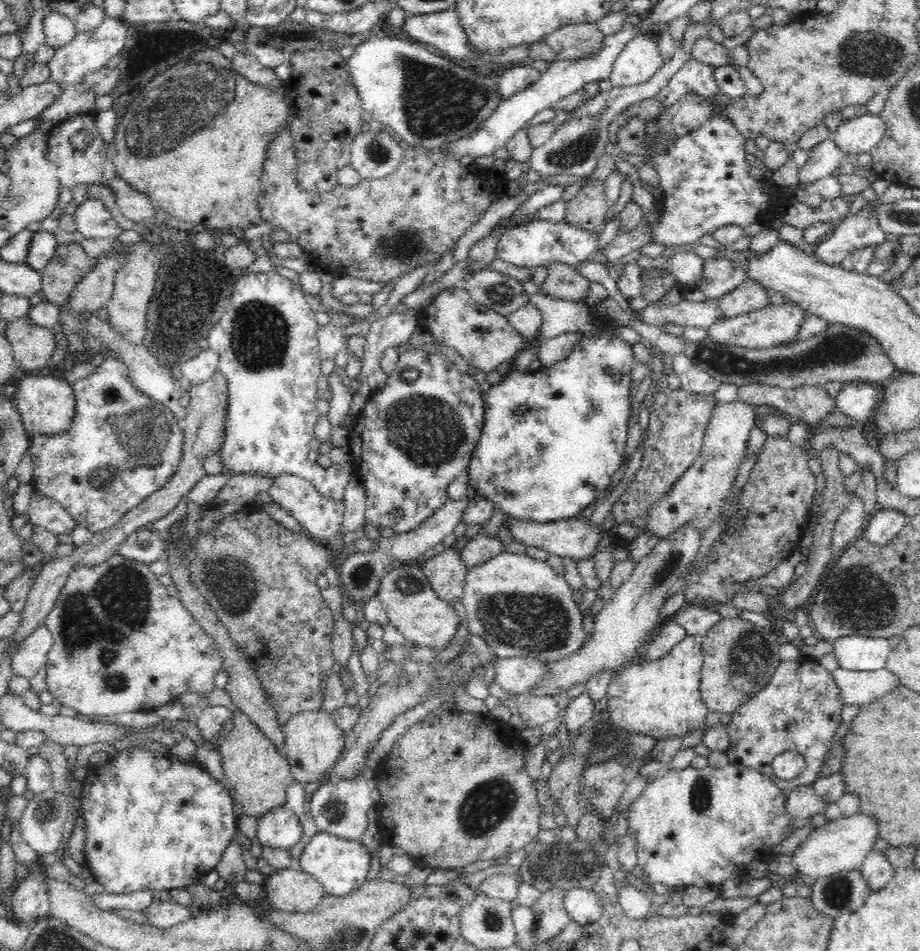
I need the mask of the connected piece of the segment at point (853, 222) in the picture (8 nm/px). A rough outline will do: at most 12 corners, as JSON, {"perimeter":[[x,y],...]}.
{"perimeter":[[869,211],[839,221],[811,249],[840,265],[852,251],[878,249],[886,233]]}

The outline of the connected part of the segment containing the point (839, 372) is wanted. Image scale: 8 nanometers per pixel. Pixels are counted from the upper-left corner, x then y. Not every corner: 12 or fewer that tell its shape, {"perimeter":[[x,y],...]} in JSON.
{"perimeter":[[838,323],[766,349],[686,341],[721,383],[786,389],[897,370],[878,339]]}

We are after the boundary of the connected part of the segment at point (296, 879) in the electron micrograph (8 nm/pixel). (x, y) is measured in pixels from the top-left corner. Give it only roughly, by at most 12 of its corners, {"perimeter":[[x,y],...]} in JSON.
{"perimeter":[[292,868],[267,877],[273,910],[313,910],[326,895],[314,876]]}

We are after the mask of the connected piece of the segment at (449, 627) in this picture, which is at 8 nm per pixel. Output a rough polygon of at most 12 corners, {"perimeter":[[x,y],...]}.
{"perimeter":[[396,564],[376,596],[410,644],[445,650],[461,621],[420,568]]}

